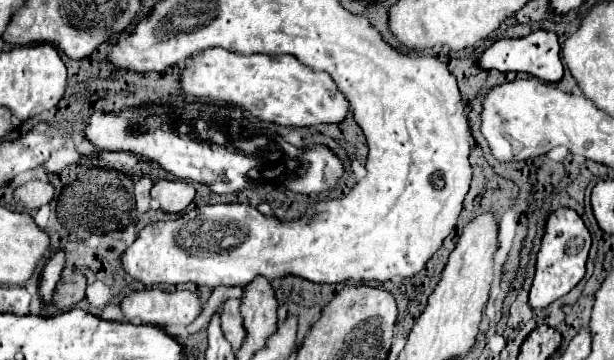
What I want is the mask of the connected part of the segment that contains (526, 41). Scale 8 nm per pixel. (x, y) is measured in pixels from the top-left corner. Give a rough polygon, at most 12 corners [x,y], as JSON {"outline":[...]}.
{"outline":[[556,33],[498,39],[476,59],[484,71],[524,71],[548,83],[564,67]]}

